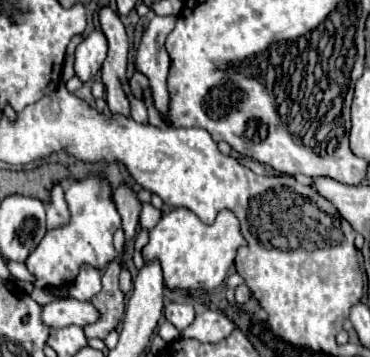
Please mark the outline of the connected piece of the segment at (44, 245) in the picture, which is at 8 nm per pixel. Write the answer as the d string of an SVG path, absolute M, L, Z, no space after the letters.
M98 175L70 181L66 189L66 203L70 207L70 223L58 231L48 231L42 243L34 249L34 255L26 261L26 267L36 275L36 287L60 287L74 281L80 265L94 265L102 269L112 259L116 251L112 245L114 231L120 229L120 215L110 199L110 187Z

